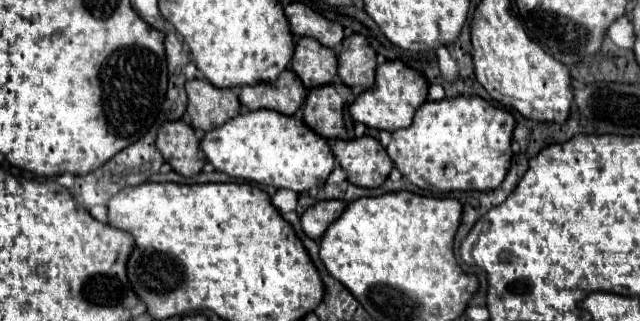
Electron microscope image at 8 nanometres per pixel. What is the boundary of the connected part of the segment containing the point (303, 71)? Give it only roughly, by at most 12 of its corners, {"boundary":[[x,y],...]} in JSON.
{"boundary":[[300,38],[292,70],[308,90],[336,78],[336,52]]}

